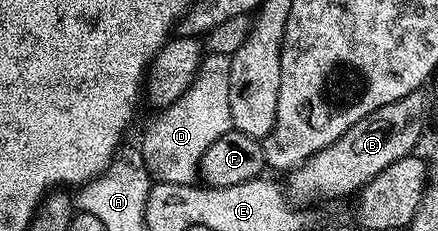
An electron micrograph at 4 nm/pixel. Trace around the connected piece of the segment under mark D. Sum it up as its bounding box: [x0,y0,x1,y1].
[140,53,233,184]

